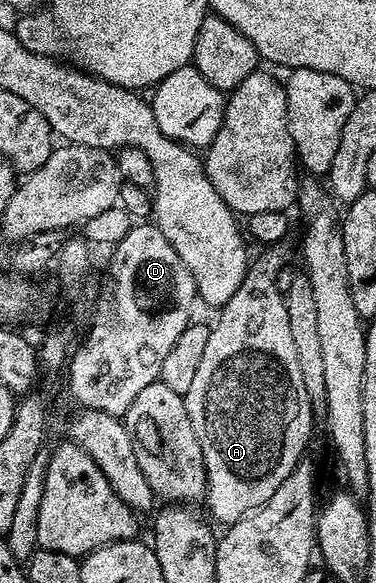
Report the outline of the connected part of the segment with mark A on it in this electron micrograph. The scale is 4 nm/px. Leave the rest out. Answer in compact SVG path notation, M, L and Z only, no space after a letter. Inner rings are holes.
M286 243L266 245L260 251L263 253L248 263L241 286L237 286L233 298L218 309L219 321L210 325L205 354L201 354L197 375L185 397L189 422L193 422L193 434L197 434L207 471L205 505L216 525L236 524L240 518L273 498L273 490L277 490L277 486L289 478L293 466L304 459L306 452L303 451L311 436L313 413L289 330L287 301L281 286L279 290L279 271L287 260L287 247Z

